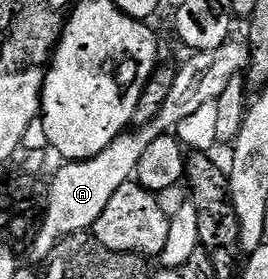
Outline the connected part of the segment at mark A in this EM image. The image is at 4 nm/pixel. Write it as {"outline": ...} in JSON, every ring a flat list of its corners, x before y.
{"outline":[[229,39,219,49,195,51,189,56,191,59,187,61,183,67,179,66,176,70,176,81,172,81,172,93,168,93,168,101,164,101,164,109,160,109,160,113,152,121,148,121,148,125,143,127,134,127,132,133,124,133,120,137,116,137,116,141,112,141,112,145,108,145,108,149,104,149,104,153,96,153,96,157,91,159,75,159,67,162,66,167,62,167,54,175,54,180,49,180,48,194,50,203,46,207,46,219,42,223,42,228,33,243,29,244,28,252,34,259,49,260,54,247,60,240,69,235,74,235,78,231,89,232,93,228,96,217,100,217,100,213,104,213,104,208,108,205,108,200,112,198,112,193,116,193,116,189,120,189,120,185,131,182,135,178,138,162,144,153,144,149,148,149,148,145,152,145,152,141,156,141,156,137,161,135,169,135,177,132,180,121,185,121,188,117,192,117,192,113,197,113,200,105,208,105,215,102,222,92,226,90,226,86,236,75,242,75,246,68,250,66,250,49,247,42]]}

